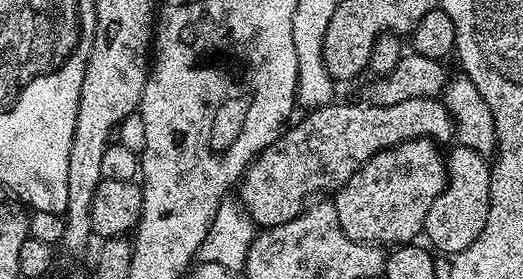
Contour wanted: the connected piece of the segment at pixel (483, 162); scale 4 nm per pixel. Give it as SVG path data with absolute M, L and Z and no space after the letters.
M459 144L447 151L446 165L448 179L434 204L430 204L430 212L426 212L426 224L423 237L433 242L431 245L445 256L451 256L470 248L474 240L478 240L478 232L486 228L486 212L490 212L490 180L492 172L489 159L478 152Z

